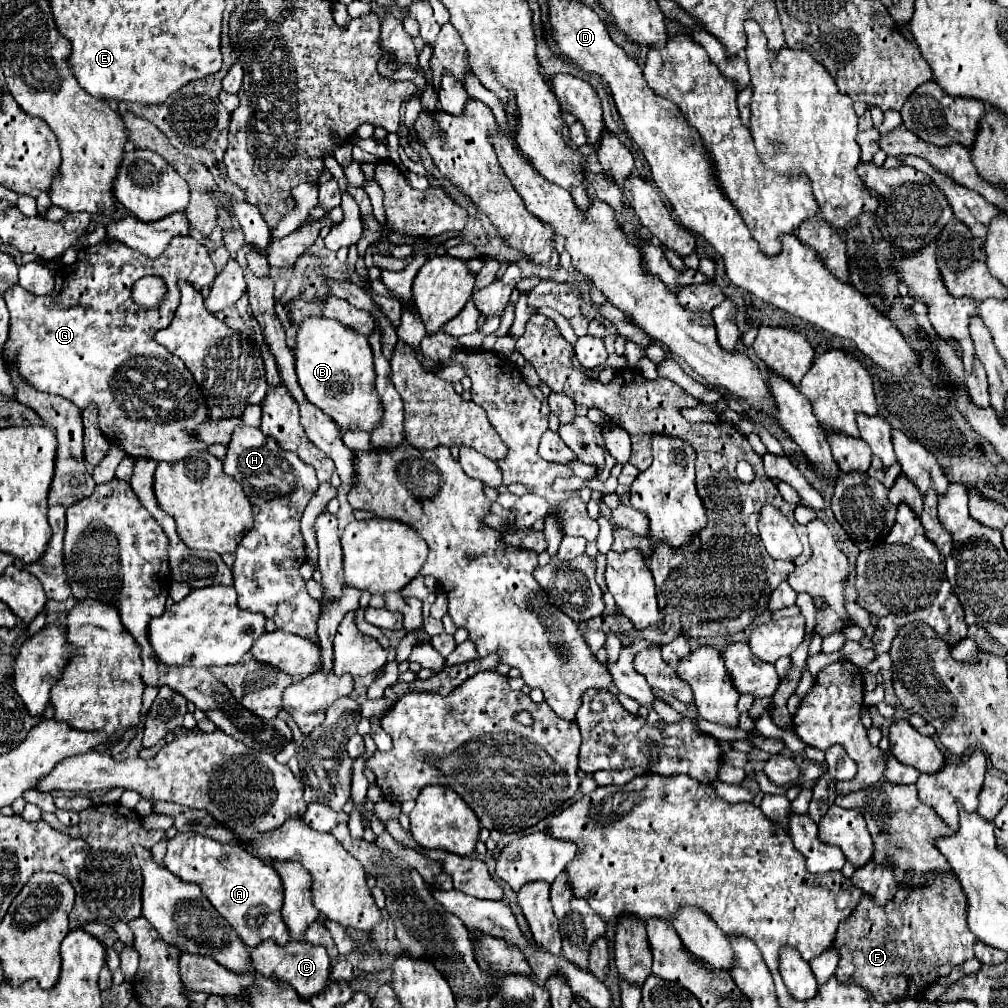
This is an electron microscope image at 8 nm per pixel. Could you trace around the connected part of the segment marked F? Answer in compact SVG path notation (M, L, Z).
M934 871L932 875L928 875L928 883L924 883L924 887L914 887L910 895L900 903L896 899L890 899L884 907L880 907L878 903L872 903L868 895L862 897L852 915L838 927L834 945L840 951L840 963L836 969L836 977L840 981L854 979L880 1003L892 1003L904 997L914 999L920 997L928 989L928 985L948 977L948 973L956 965L972 959L974 943L976 935L972 935L966 925L966 895L962 893L956 875L952 871Z

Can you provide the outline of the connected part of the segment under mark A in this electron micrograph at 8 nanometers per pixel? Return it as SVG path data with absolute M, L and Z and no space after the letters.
M178 833L168 841L164 867L168 867L182 881L196 883L248 947L256 947L266 939L272 939L278 945L290 941L288 927L280 913L284 889L276 869L238 843L224 845L198 833Z

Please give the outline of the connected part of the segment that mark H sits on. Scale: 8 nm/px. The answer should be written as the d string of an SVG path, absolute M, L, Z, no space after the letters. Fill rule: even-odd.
M240 425L232 433L224 471L242 485L254 507L254 527L240 541L232 567L238 607L266 615L278 629L316 639L320 603L308 595L300 575L300 567L306 563L300 517L318 489L314 467L302 463L298 455L284 451L276 439L264 435L260 429Z

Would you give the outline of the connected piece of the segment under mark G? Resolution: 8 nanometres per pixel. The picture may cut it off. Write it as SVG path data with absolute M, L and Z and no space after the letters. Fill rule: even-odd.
M176 237L168 245L168 251L164 251L156 261L146 259L124 243L112 243L112 239L80 251L84 251L84 257L74 265L64 267L64 273L68 275L56 276L52 295L38 297L20 285L12 285L4 293L10 311L10 337L4 347L6 361L18 359L20 375L38 391L60 395L80 409L94 403L98 407L102 433L134 459L146 457L174 463L190 451L206 451L208 445L192 437L194 427L208 421L208 405L200 403L200 397L204 395L182 359L172 355L166 347L154 343L152 335L172 321L174 311L180 305L178 279L190 283L198 291L212 285L216 269L208 249L194 237ZM156 273L166 281L168 295L158 309L148 311L132 301L132 285L136 279Z

